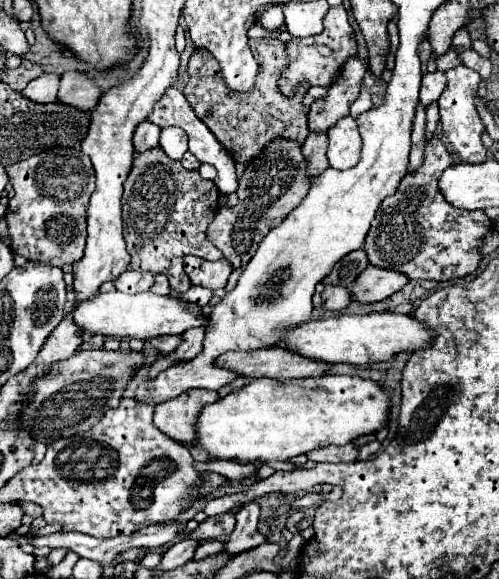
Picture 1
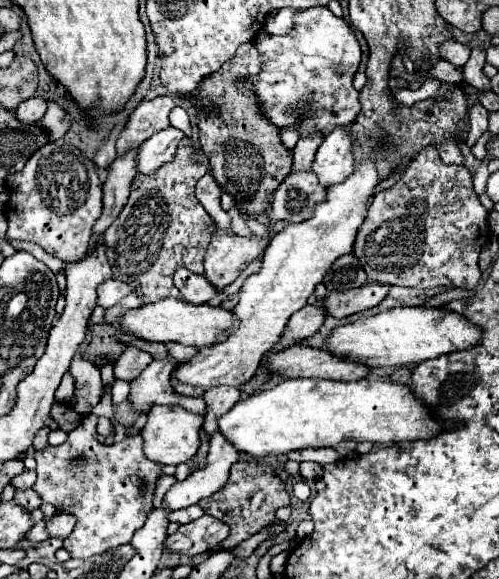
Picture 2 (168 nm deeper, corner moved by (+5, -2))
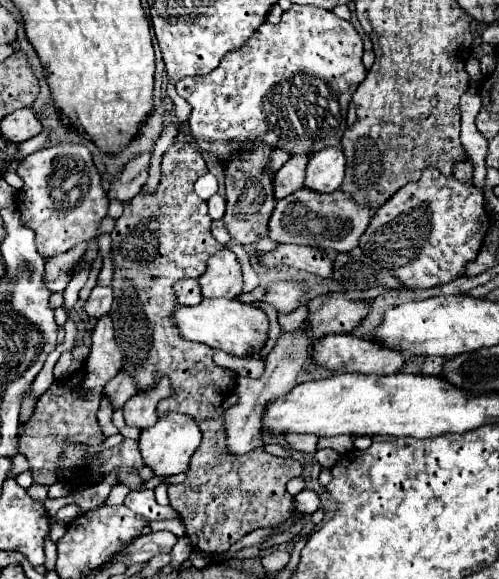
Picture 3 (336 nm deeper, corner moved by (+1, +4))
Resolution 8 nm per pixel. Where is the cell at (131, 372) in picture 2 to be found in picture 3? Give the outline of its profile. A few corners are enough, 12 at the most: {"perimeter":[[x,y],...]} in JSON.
{"perimeter":[[128,371],[108,381],[104,393],[114,409],[136,393],[136,381]]}

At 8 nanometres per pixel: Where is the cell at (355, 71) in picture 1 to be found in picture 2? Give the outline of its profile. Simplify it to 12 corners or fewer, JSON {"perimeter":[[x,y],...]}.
{"perimeter":[[306,137],[292,149],[292,173],[308,171],[322,137]]}

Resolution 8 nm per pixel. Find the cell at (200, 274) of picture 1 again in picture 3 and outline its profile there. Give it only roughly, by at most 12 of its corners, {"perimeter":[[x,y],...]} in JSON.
{"perimeter":[[198,279],[176,281],[178,305],[204,299]]}

